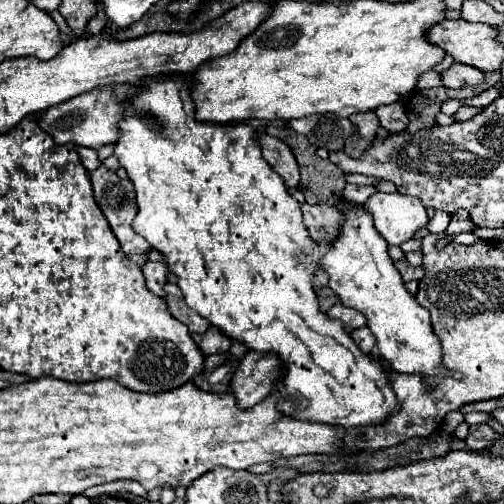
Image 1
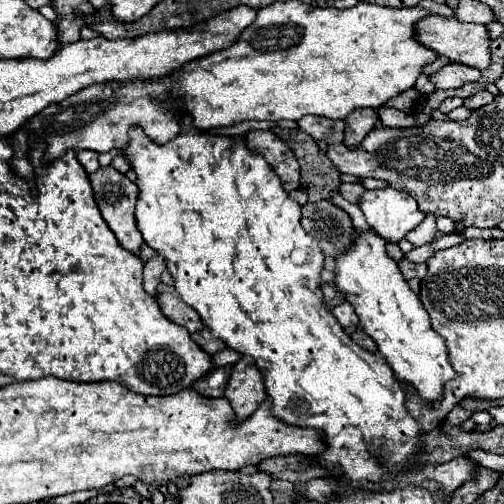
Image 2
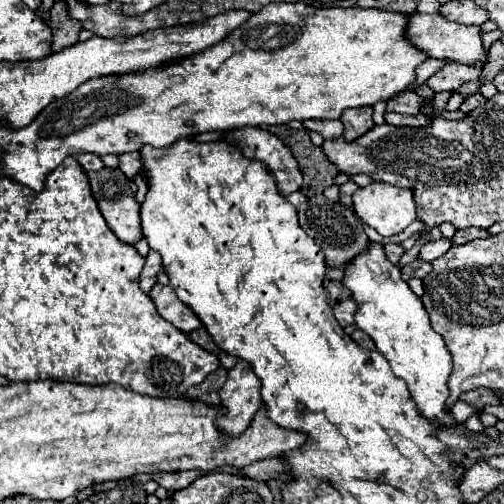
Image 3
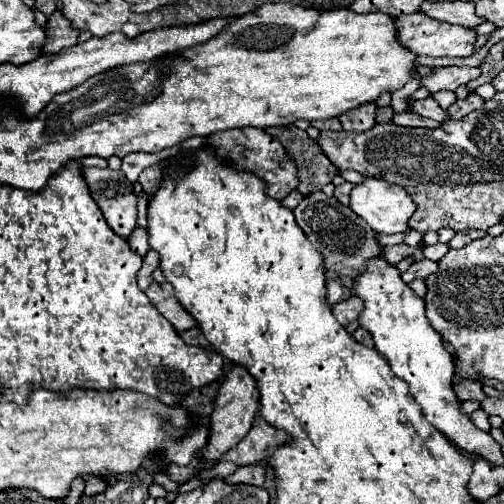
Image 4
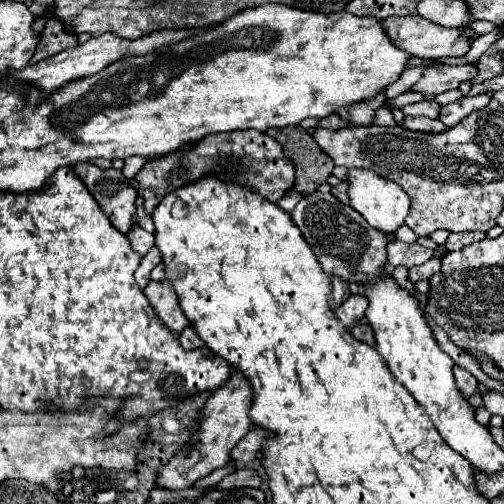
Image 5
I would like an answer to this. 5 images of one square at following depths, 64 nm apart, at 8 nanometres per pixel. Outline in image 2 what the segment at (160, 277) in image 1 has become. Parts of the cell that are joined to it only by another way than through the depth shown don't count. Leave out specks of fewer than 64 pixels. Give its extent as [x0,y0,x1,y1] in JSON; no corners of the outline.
[144,256,166,296]

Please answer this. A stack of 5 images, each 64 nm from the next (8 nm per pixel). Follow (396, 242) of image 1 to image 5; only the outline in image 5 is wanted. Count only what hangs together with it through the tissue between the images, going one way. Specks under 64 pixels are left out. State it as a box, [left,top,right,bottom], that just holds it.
[348,170,410,232]

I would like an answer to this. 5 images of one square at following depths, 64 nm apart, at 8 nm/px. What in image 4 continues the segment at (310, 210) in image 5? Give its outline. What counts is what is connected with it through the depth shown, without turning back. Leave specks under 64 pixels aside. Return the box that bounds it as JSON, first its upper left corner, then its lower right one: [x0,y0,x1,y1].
[294,192,380,278]

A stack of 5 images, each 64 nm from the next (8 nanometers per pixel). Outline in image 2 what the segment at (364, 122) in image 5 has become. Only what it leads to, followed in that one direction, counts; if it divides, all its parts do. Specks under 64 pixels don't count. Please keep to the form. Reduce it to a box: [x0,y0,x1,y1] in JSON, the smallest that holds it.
[344,108,378,148]

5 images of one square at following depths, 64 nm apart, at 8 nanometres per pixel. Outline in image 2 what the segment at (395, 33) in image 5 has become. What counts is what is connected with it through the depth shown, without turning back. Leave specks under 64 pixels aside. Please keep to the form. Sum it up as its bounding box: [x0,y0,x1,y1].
[416,16,492,70]

